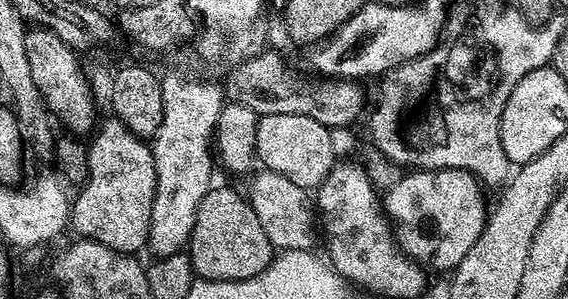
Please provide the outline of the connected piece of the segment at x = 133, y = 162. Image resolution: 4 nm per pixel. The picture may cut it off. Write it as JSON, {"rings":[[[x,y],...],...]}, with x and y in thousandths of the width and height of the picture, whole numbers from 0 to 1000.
{"rings":[[[202,391],[174,415],[173,435],[160,455],[155,495],[155,599],[139,629],[141,639],[123,679],[123,759],[136,773],[141,799],[162,799],[167,813],[187,819],[217,853],[239,853],[261,823],[264,779],[264,712],[275,642],[275,569],[266,488],[246,455],[229,445]]]}

